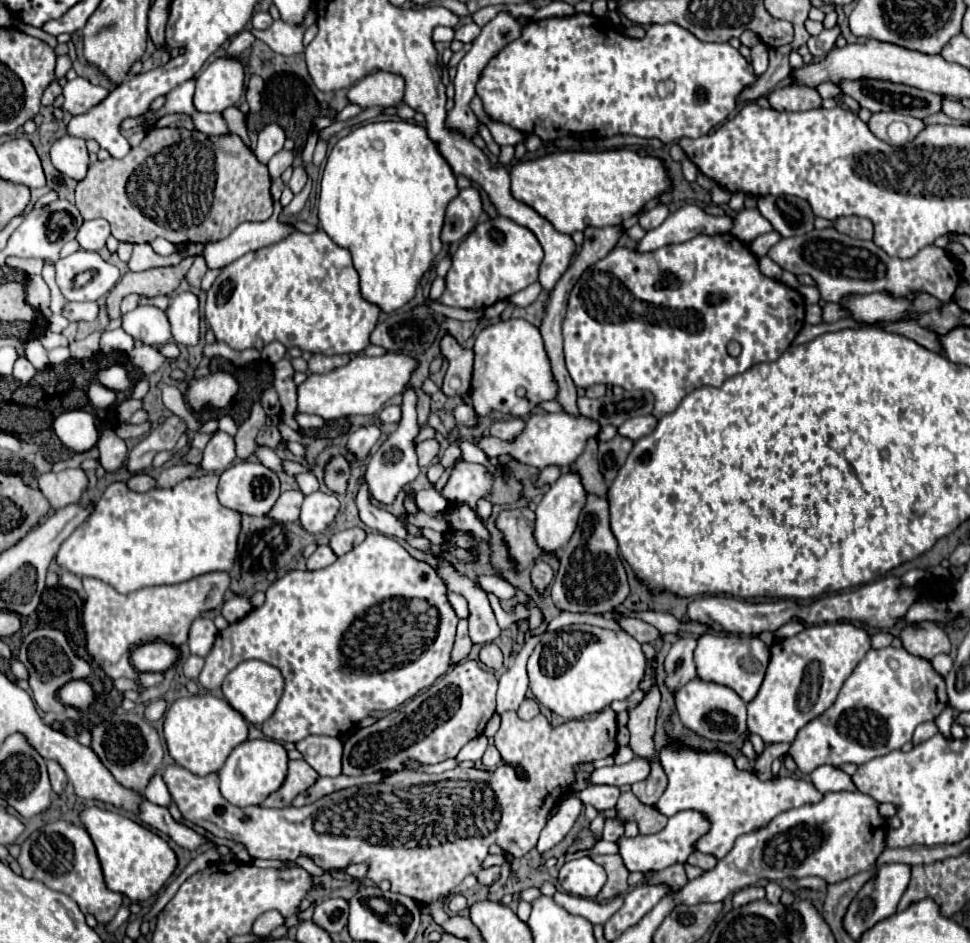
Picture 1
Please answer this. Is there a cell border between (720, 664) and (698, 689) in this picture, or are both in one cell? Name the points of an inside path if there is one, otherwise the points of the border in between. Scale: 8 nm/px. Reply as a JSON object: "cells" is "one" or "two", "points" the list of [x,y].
{"cells":"two","points":[[698,678],[730,687],[746,704]]}

